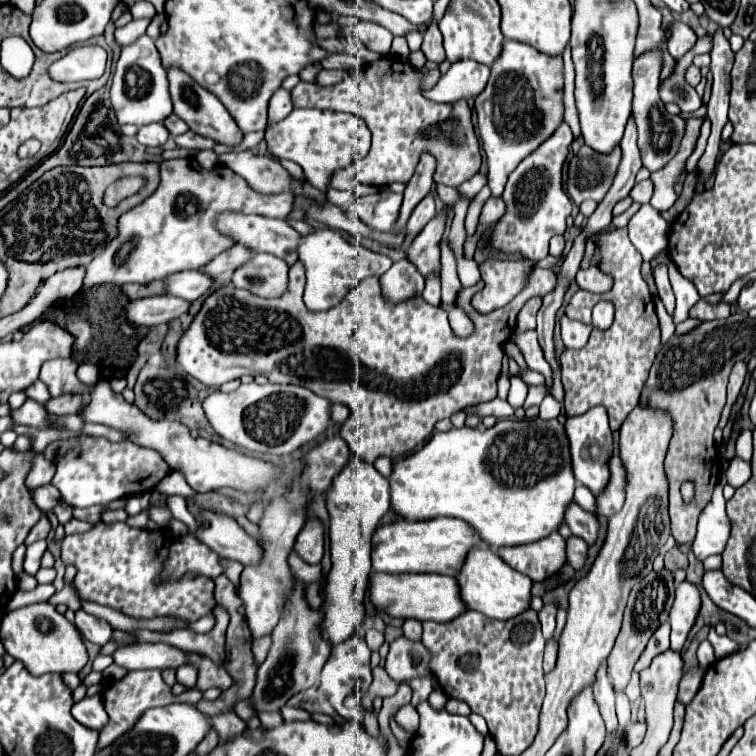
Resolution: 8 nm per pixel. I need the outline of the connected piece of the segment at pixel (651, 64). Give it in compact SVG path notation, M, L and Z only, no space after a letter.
M657 51L643 53L633 63L633 111L631 117L637 125L637 145L641 149L641 161L643 167L653 171L663 169L671 157L679 151L683 133L685 133L685 121L675 115L667 115L665 103L659 97L657 85L659 85L659 73L661 73L661 55Z

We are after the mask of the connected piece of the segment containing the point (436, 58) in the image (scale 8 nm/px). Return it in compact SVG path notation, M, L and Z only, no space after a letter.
M431 21L431 25L427 27L427 31L423 35L421 51L425 53L427 61L433 61L437 65L441 65L445 61L445 51L443 51L443 43L441 43L441 31L439 31L435 21Z

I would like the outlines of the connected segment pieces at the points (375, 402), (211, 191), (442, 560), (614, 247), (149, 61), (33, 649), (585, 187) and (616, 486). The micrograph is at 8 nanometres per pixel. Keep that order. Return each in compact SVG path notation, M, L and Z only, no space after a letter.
M295 263L289 269L287 293L275 299L263 299L233 285L215 289L203 301L201 311L193 317L191 325L181 335L175 361L185 373L209 389L219 389L223 383L245 375L245 371L255 371L265 375L271 383L301 385L321 397L327 397L331 403L345 403L351 409L351 415L341 427L341 437L349 443L351 451L367 463L373 463L381 455L399 459L409 455L413 449L419 449L431 437L439 419L451 417L455 411L497 397L495 379L501 371L503 343L515 331L515 317L531 297L543 297L545 293L551 293L553 285L557 285L555 279L557 275L551 269L535 267L529 277L529 285L505 309L487 315L477 313L471 307L471 297L483 289L484 282L481 280L473 287L461 289L459 307L471 317L473 327L481 325L481 331L473 331L469 337L459 339L451 331L447 311L429 305L423 297L413 297L397 305L387 303L381 297L377 277L369 277L367 281L357 283L351 293L347 293L347 297L329 311L313 313L303 303L305 271L301 263Z
M191 157L169 159L159 165L159 169L161 169L159 187L143 203L135 205L133 209L129 209L127 213L121 215L121 221L117 223L119 235L105 247L105 253L97 255L87 267L85 285L83 285L85 289L89 289L93 285L103 285L103 283L115 283L115 285L141 283L141 285L145 285L155 279L165 279L167 275L177 273L177 271L201 269L215 255L219 255L221 251L225 251L233 245L233 241L229 241L229 237L215 231L215 215L221 211L239 211L245 215L253 213L253 215L285 219L295 209L295 197L291 193L277 193L277 195L259 193L259 191L251 189L243 177L239 177L225 165L215 165L211 171L203 171L203 169L195 171L191 165L193 165Z
M435 517L427 521L393 521L379 525L371 537L371 563L373 571L381 573L441 573L455 577L467 551L479 545L473 529L453 517Z
M627 227L605 229L593 237L599 251L597 267L613 277L613 287L607 293L589 293L577 291L565 315L577 319L585 325L591 325L591 309L599 301L613 301L617 307L617 317L611 329L599 331L593 329L589 341L583 349L563 349L559 355L563 369L563 387L565 387L565 411L567 415L583 415L595 405L603 405L609 413L611 431L619 431L625 417L637 407L641 389L647 381L649 369L653 365L657 347L661 344L659 319L652 303L647 283L641 277L641 253L627 239Z
M141 35L131 45L123 47L111 83L111 105L119 125L133 123L137 127L143 127L155 121L165 121L173 113L167 89L167 73L161 65L154 40L149 35Z
M35 603L7 613L1 621L1 641L7 653L21 661L31 675L79 673L87 663L87 649L77 627L67 621L51 603Z
M583 145L577 155L571 155L567 169L567 193L571 201L575 205L581 205L585 199L599 203L611 187L619 159L619 147L611 155L599 155Z
M609 459L609 485L595 497L597 501L597 515L609 517L617 513L625 501L625 469L621 459Z

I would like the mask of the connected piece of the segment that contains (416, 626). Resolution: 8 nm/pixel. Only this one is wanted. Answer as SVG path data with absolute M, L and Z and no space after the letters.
M405 619L403 635L411 641L421 641L421 623L417 619Z

